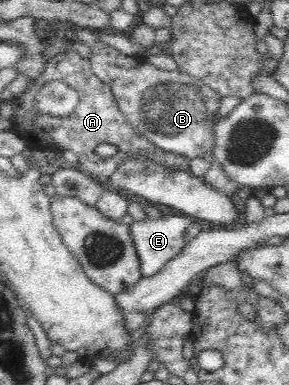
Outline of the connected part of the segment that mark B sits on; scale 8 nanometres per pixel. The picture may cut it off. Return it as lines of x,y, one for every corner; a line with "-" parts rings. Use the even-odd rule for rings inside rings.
89,29
77,30
74,39
89,46
92,71
111,87
116,105
131,126
164,152
181,154
189,160
204,156
214,142
214,117
222,98
218,92
179,70
161,70
139,57
124,55
95,38

